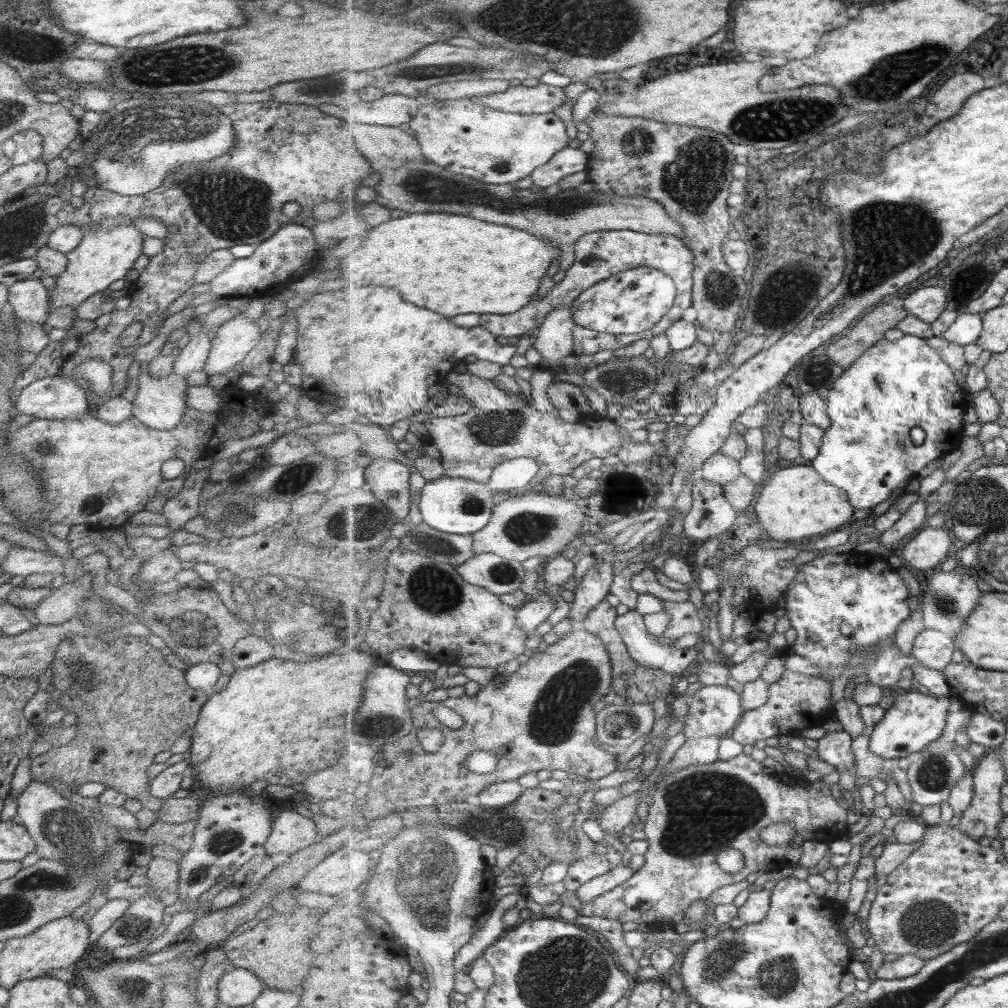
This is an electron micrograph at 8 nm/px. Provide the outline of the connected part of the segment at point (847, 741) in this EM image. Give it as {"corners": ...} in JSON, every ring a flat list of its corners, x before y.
{"corners":[[846,730,832,732,819,741,819,756,822,761,832,764,844,774,857,768,857,754,854,751,854,736]]}

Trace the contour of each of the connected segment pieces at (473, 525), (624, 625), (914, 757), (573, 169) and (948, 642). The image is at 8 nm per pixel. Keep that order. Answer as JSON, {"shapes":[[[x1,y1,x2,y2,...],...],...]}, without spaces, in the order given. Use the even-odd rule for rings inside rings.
{"shapes":[[[442,477,429,481,421,497,423,520,432,528,448,534,474,535,492,520,495,511,493,492,489,484,466,478]],[[631,609,628,613,620,615,617,620,617,627,628,645,631,655,648,669,661,669,676,676,676,674,684,674,686,670,692,668,694,662,698,662,703,658,699,644,689,644,686,648,680,648,675,647,673,644,668,645,660,642,658,636,648,630,646,618,638,609]],[[941,737,928,749,912,754,909,757,911,766,908,769,908,778,913,788,913,802,922,807,941,805,945,800,950,800,954,787,958,784,963,774,967,771,960,754,956,752,955,737]],[[568,146,548,164,537,168,531,177,535,185,543,189,550,188,554,184,560,185,567,176,588,170,591,156,591,153]],[[926,628,914,642,914,657,928,668,945,672,954,660,958,644,948,633]]]}

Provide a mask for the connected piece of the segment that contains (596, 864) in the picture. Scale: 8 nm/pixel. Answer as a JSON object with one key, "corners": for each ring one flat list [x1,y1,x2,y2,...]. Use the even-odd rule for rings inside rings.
{"corners":[[594,853,584,857,571,865,569,875,565,880,567,890,578,892,582,885,610,870,612,870,611,862,603,856]]}

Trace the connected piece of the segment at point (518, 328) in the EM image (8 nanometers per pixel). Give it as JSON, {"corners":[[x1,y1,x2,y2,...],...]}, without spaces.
{"corners":[[630,229,596,232,584,236,577,243,575,249,577,260,573,267,567,271,567,277,559,284,556,283,547,295,534,295,532,303,514,314,482,315,480,325,490,329,490,332,498,337,507,337,511,341,515,341,524,334,532,333,537,326,541,328,552,311,574,303,584,292,592,287,599,286,605,279,610,279,612,276,622,274,622,272,628,272,632,268,644,268,646,266,666,272,668,276,674,278,679,293,672,310,652,330,642,333,640,337,630,338,624,335,606,333,604,334,606,338,600,338,603,334,598,332,574,332,576,355,595,355,608,349,617,352,620,348,628,347,631,340,638,340,639,338,653,342,658,336,667,334,669,328,678,322,690,307,694,307,696,257,694,257,694,253,689,246,686,245,685,240,674,236,674,234,642,233]]}

